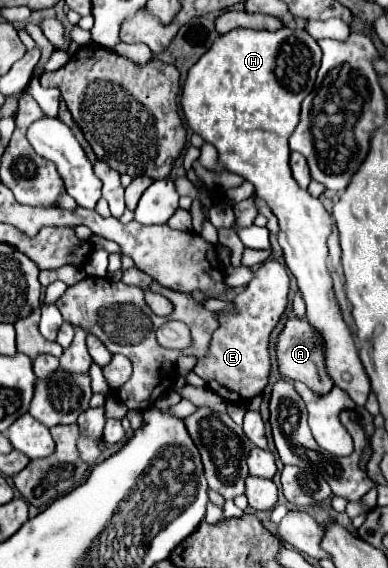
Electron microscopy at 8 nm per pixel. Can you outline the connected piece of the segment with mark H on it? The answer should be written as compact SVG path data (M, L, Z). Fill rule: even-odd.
M280 28L276 32L258 32L258 30L232 30L228 34L222 34L214 40L210 50L188 70L188 78L182 88L182 110L190 124L190 128L200 134L206 142L218 148L218 162L234 174L240 174L244 180L252 182L256 188L256 196L262 198L274 216L280 222L278 242L284 250L284 260L290 272L298 280L298 288L302 292L302 298L306 302L306 318L310 326L322 336L324 340L324 364L326 372L332 378L334 386L342 388L356 406L364 406L366 398L370 394L370 380L364 372L364 366L358 358L352 332L346 326L342 318L340 304L336 302L334 290L332 290L332 276L328 270L328 246L326 240L332 234L334 218L324 208L324 204L310 196L308 190L302 190L292 172L290 172L290 148L288 138L298 126L300 120L300 104L314 88L316 72L320 68L320 46L306 30L292 30L292 28Z

